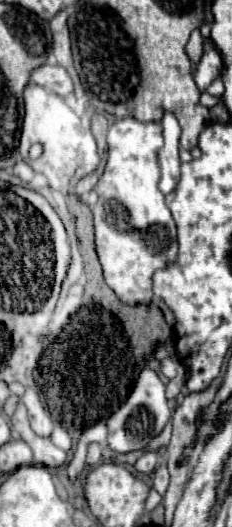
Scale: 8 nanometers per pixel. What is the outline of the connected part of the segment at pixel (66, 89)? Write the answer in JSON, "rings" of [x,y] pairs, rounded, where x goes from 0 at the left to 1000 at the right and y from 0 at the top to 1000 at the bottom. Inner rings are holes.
{"rings":[[[181,123],[181,127],[155,127],[129,142],[129,150],[155,157],[155,161],[181,161],[190,169],[259,180],[259,184],[284,184],[310,176],[310,150],[293,142],[293,135],[259,123]]]}

